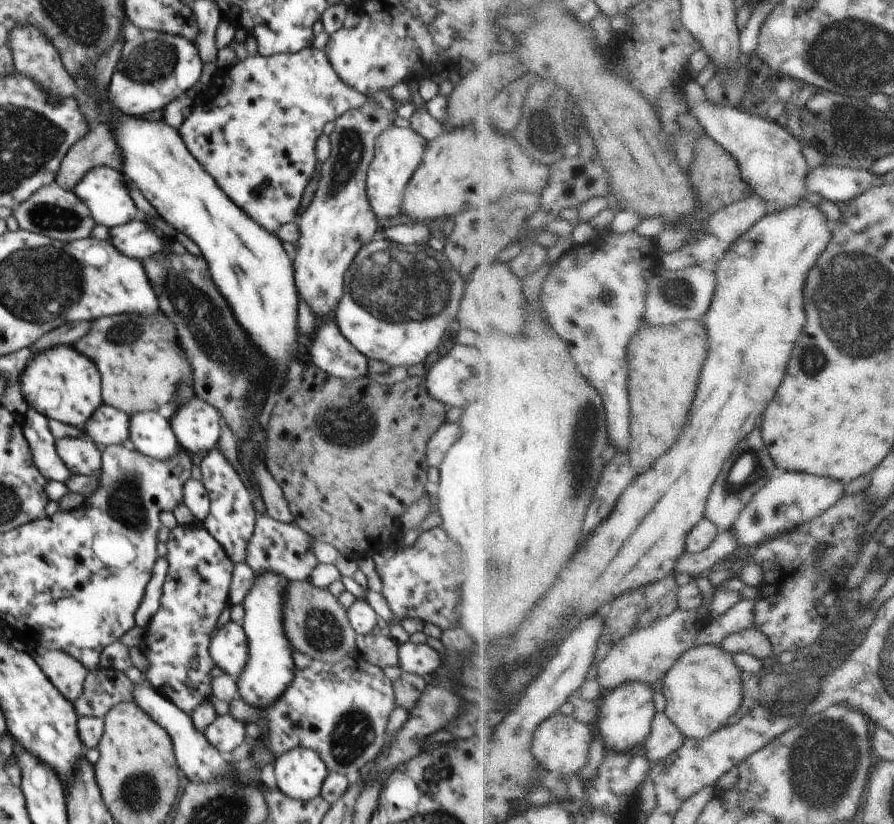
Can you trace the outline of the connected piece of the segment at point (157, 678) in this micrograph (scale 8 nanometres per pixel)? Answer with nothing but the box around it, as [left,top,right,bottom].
[143,526,234,716]

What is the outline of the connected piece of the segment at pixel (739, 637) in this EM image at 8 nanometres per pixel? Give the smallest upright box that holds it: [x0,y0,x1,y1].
[722,629,774,660]

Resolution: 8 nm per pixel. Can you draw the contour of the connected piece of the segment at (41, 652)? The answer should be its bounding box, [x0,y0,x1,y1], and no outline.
[32,648,89,703]

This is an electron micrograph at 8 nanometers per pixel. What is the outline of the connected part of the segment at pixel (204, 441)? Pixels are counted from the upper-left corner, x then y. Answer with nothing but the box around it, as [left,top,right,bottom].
[169,395,221,454]

